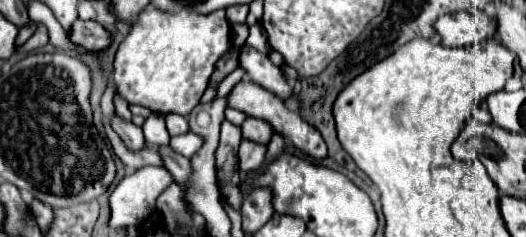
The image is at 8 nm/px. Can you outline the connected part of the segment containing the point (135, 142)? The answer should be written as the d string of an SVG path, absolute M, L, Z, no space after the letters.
M117 115L113 117L111 127L113 127L113 129L117 131L117 135L123 139L123 143L127 145L127 149L131 149L131 151L141 151L141 149L147 147L141 127L135 127L135 125L131 125L131 123L125 123L125 121L123 121L121 117L117 117Z

